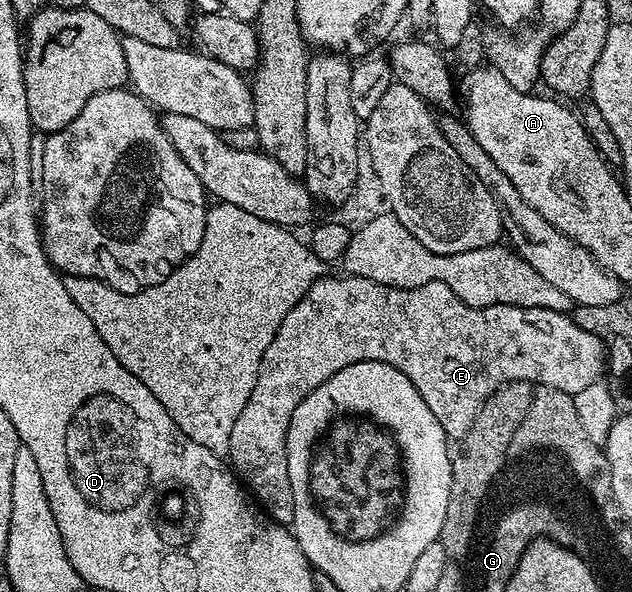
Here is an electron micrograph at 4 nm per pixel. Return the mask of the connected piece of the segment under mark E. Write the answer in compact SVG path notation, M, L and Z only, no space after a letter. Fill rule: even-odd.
M333 273L327 274L308 289L308 293L302 295L301 301L294 304L292 313L280 321L280 329L276 329L276 337L272 337L272 345L264 349L264 357L260 361L260 373L256 377L256 385L252 389L252 397L248 397L248 405L240 409L240 417L236 417L236 425L232 425L232 437L228 437L228 456L229 466L232 468L239 480L252 492L253 498L260 504L261 510L271 519L283 525L293 524L294 521L294 498L290 492L290 482L288 481L288 457L286 456L286 434L288 425L292 421L292 413L296 413L296 405L316 389L316 385L324 385L332 373L340 373L340 369L348 369L348 365L356 365L360 361L384 361L412 381L416 385L416 393L424 397L424 405L432 409L436 416L436 421L440 421L440 429L444 429L447 440L461 441L472 429L473 422L476 421L477 414L480 413L482 406L488 401L488 397L493 391L497 391L504 383L515 383L524 381L530 383L539 383L544 386L552 386L553 389L562 390L568 395L580 393L580 389L585 389L590 383L597 383L603 378L604 368L608 363L608 351L601 339L598 339L588 329L580 329L576 321L565 311L553 311L552 309L540 309L539 307L517 307L516 305L492 305L491 307L470 307L448 285L440 281L428 281L428 285L416 285L415 287L389 287L380 285L368 277L359 275L339 274L337 279Z

